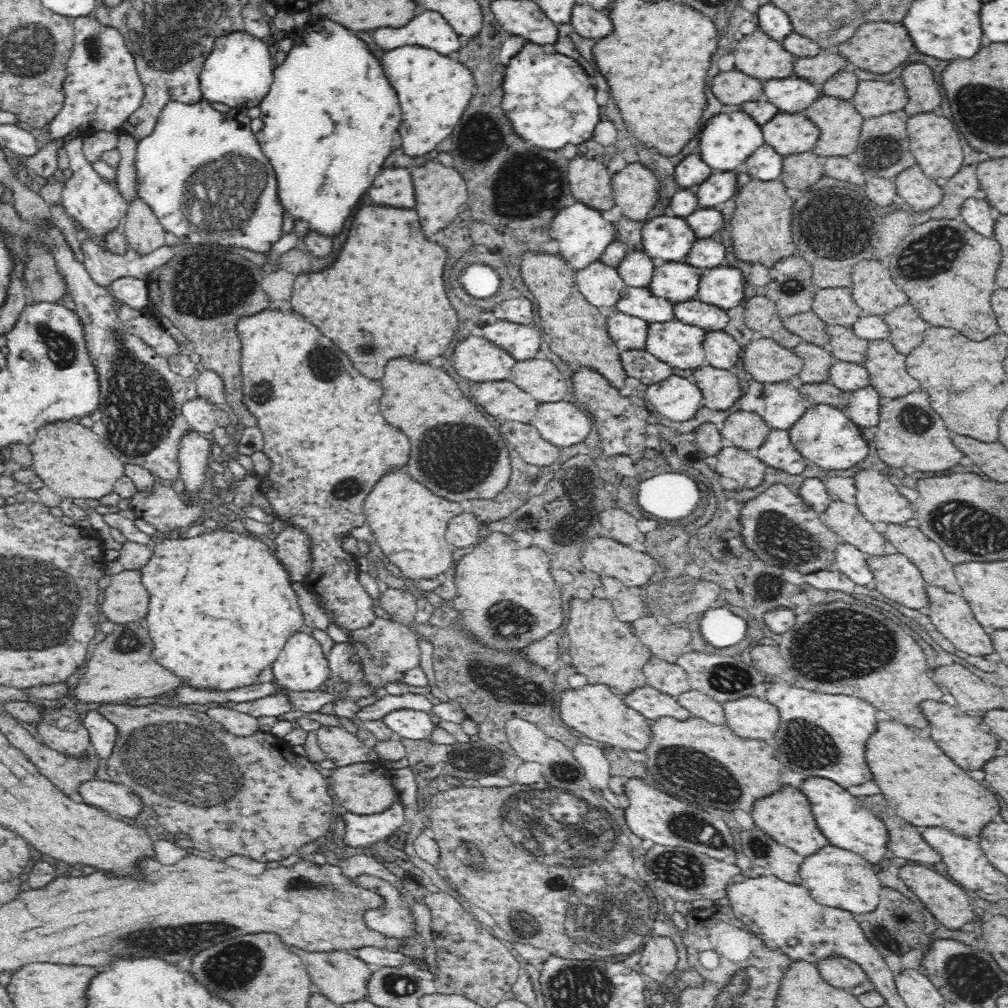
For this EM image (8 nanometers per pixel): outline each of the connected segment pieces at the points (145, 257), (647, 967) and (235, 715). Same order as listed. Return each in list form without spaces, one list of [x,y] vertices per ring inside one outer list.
[[[79,231],[80,250],[84,254],[83,265],[92,280],[106,287],[122,277],[145,279],[153,268],[166,264],[173,258],[174,247],[161,246],[154,252],[138,253],[128,244],[126,252],[116,254],[104,248],[96,240]]]
[[[653,937],[640,950],[642,958],[637,970],[646,978],[662,982],[668,980],[672,974],[676,974],[678,952],[676,944],[669,937]]]
[[[218,704],[206,707],[206,711],[214,722],[221,724],[226,731],[232,732],[232,734],[251,736],[260,731],[257,718],[234,708],[225,708]]]

